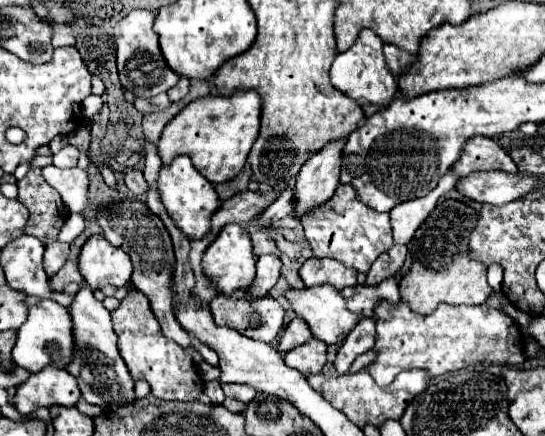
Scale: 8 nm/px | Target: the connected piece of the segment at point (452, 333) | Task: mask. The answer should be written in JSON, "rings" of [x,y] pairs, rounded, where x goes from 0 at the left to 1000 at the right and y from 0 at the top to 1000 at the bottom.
{"rings":[[[699,690],[688,704],[692,732],[692,823],[677,837],[677,856],[692,883],[714,883],[732,856],[750,846],[780,846],[787,865],[806,865],[824,851],[886,835],[956,837],[960,810],[960,759],[923,713],[901,709],[897,700],[817,700],[809,695],[794,722],[769,722],[750,709],[743,690],[710,695]]]}

